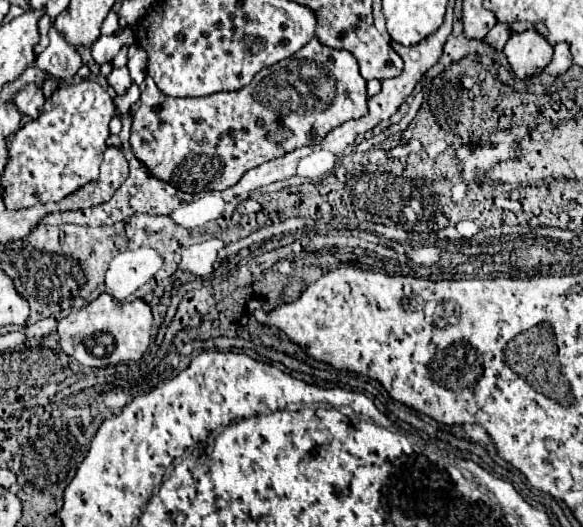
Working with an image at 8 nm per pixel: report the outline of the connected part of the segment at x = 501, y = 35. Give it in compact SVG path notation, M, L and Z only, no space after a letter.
M497 23L485 37L485 43L489 43L493 49L501 51L507 43L507 39L511 37L511 29L507 27L507 23Z

